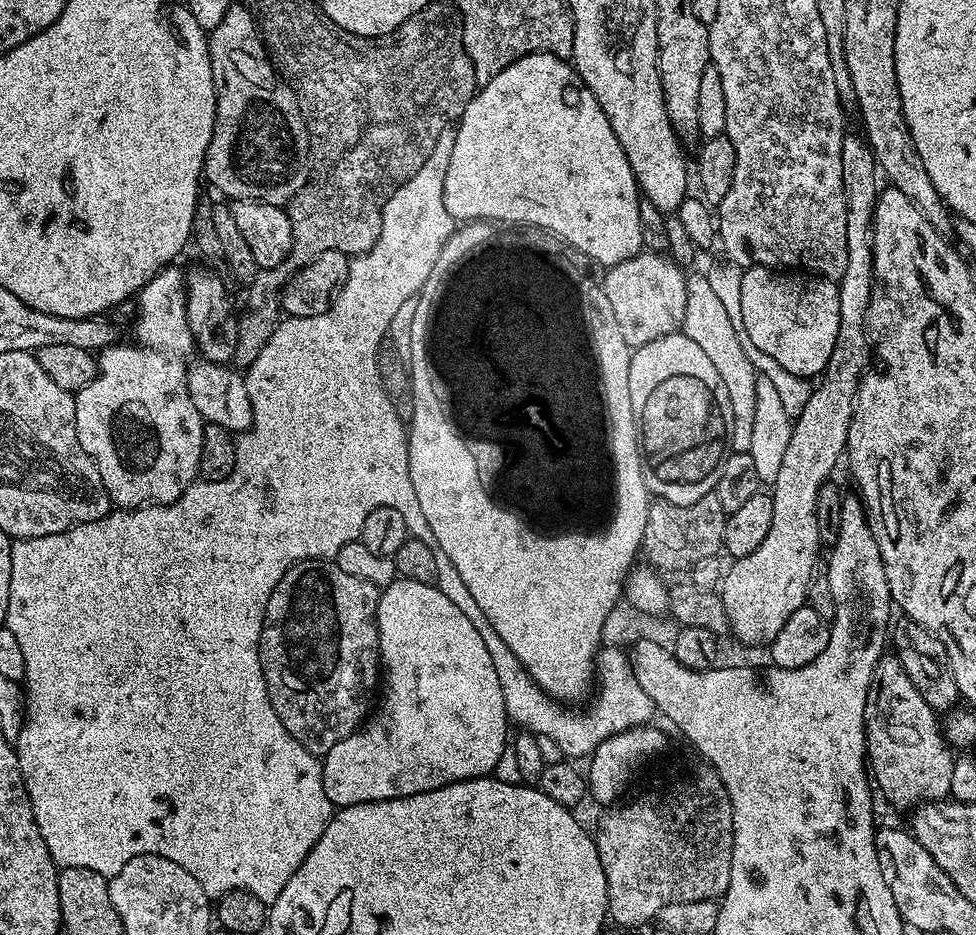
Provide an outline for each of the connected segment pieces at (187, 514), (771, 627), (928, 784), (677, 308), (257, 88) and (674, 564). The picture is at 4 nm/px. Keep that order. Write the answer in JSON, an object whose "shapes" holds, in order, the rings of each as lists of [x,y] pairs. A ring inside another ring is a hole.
{"shapes":[[[[360,312],[352,314],[332,314],[332,320],[319,320],[317,316],[288,316],[281,319],[276,325],[274,334],[270,334],[270,342],[262,346],[262,354],[254,358],[252,364],[247,365],[244,385],[250,394],[250,406],[252,407],[252,426],[246,432],[239,433],[235,437],[236,457],[234,458],[234,470],[225,480],[202,480],[197,479],[173,504],[149,504],[135,510],[113,510],[107,516],[98,518],[94,522],[86,522],[74,526],[65,532],[58,534],[46,534],[42,538],[30,538],[29,540],[13,540],[12,553],[10,554],[10,598],[8,599],[8,618],[6,626],[14,632],[18,643],[22,646],[22,655],[25,659],[25,676],[22,681],[23,691],[26,693],[26,715],[22,734],[14,742],[16,757],[20,773],[24,779],[24,789],[32,803],[32,813],[36,819],[38,830],[54,858],[54,862],[60,868],[73,868],[82,866],[86,870],[98,870],[98,874],[112,877],[130,862],[130,858],[138,858],[141,854],[158,854],[162,858],[170,858],[170,862],[178,862],[194,878],[198,878],[198,886],[206,890],[209,898],[219,898],[227,892],[244,890],[254,894],[263,904],[271,905],[282,894],[282,886],[294,878],[298,866],[310,854],[310,850],[322,838],[326,826],[331,822],[334,815],[334,805],[330,798],[326,798],[326,790],[322,790],[321,761],[312,752],[306,751],[297,740],[295,740],[282,726],[278,714],[268,697],[266,678],[262,674],[262,662],[260,661],[260,635],[262,634],[262,622],[266,602],[270,602],[270,594],[274,586],[286,574],[288,568],[294,567],[301,560],[319,560],[321,562],[331,561],[350,542],[359,540],[362,522],[366,522],[366,514],[375,508],[399,508],[400,513],[406,518],[417,515],[416,500],[412,497],[412,484],[408,481],[408,433],[405,423],[392,415],[390,398],[384,396],[382,382],[376,373],[376,351],[372,348],[372,336],[384,336],[380,330],[372,330],[372,326],[364,326],[364,316]]],[[[852,134],[845,135],[844,141],[842,142],[842,186],[846,194],[846,270],[838,282],[840,290],[838,294],[838,338],[834,338],[834,351],[830,354],[830,362],[826,362],[823,372],[820,373],[818,383],[813,387],[812,393],[810,394],[810,402],[806,402],[806,407],[802,410],[802,414],[798,414],[794,418],[790,442],[787,443],[786,454],[782,457],[782,464],[779,467],[777,480],[770,486],[770,495],[774,502],[774,519],[770,521],[770,530],[766,530],[766,538],[762,538],[762,546],[758,546],[758,550],[754,550],[754,554],[746,554],[745,556],[733,559],[732,565],[730,566],[730,575],[726,578],[726,586],[722,593],[722,599],[726,606],[728,626],[731,635],[736,635],[744,644],[771,645],[772,639],[778,634],[778,630],[782,630],[782,626],[786,626],[786,618],[790,618],[790,614],[794,614],[794,610],[805,607],[808,599],[808,587],[810,586],[814,573],[817,571],[816,555],[822,551],[820,535],[818,534],[818,490],[822,490],[822,486],[829,483],[831,476],[828,475],[835,470],[836,463],[838,463],[839,460],[841,463],[842,457],[845,455],[848,447],[848,431],[850,430],[850,422],[854,414],[854,406],[856,405],[856,395],[860,389],[860,378],[870,367],[870,345],[866,331],[868,326],[866,314],[868,313],[872,289],[874,287],[872,282],[872,219],[876,213],[876,197],[878,195],[876,176],[878,180],[876,159],[872,153],[872,147],[868,145],[867,139],[860,134],[857,134],[857,136],[852,136]]],[[[895,654],[881,656],[870,682],[870,690],[866,694],[866,710],[864,711],[864,743],[866,760],[870,765],[870,776],[875,787],[896,808],[915,809],[925,802],[940,802],[943,796],[950,793],[953,749],[945,741],[941,725],[937,722],[938,714],[930,706],[926,706],[926,698],[914,690],[914,682],[906,678],[906,670]]],[[[642,250],[634,258],[611,265],[605,271],[602,290],[610,310],[614,310],[614,318],[618,318],[618,330],[622,330],[622,338],[633,350],[646,346],[646,342],[654,342],[654,338],[681,331],[686,314],[686,272],[668,258],[658,252]]],[[[234,2],[222,22],[207,33],[210,50],[210,66],[216,87],[216,117],[210,146],[204,159],[203,179],[208,180],[229,201],[257,200],[267,204],[287,206],[306,186],[310,175],[308,155],[308,131],[296,101],[296,95],[278,75],[267,48],[260,27],[252,16],[252,11],[243,3]]],[[[715,491],[707,492],[693,504],[672,504],[668,500],[657,499],[648,505],[643,555],[648,555],[647,563],[661,573],[687,573],[695,564],[702,562],[702,558],[715,556],[723,549],[725,519]]]]}

